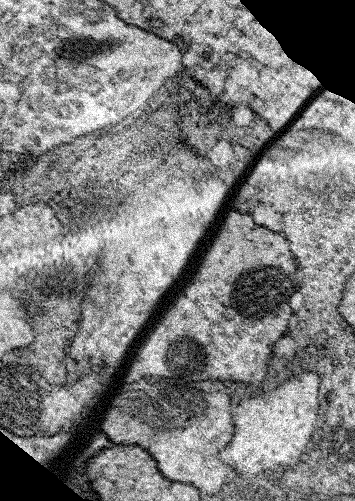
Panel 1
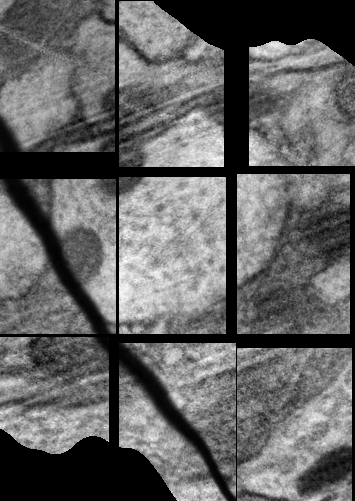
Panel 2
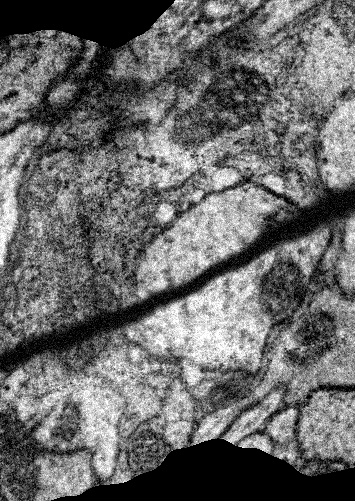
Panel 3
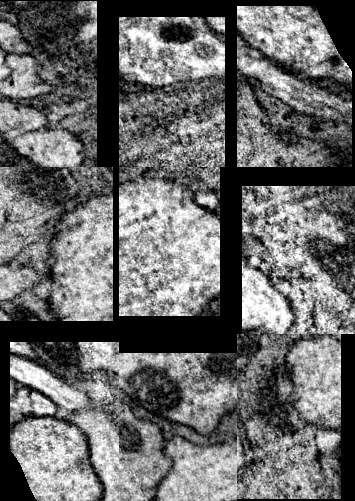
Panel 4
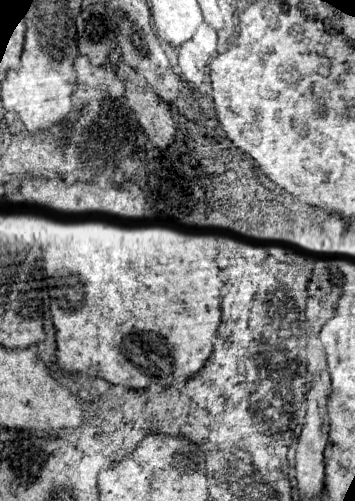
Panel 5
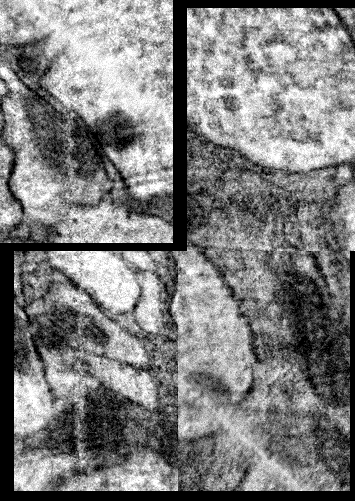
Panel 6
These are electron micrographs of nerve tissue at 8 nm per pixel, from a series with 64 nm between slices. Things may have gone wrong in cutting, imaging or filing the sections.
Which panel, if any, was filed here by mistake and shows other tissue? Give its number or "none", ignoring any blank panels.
none

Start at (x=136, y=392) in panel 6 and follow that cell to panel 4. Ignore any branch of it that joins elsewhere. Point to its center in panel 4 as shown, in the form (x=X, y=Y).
(x=56, y=151)

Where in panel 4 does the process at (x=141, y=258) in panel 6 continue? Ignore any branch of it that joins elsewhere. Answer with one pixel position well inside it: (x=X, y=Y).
(x=11, y=37)

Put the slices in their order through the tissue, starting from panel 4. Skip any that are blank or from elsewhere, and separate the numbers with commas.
4, 3, 2, 1, 5, 6

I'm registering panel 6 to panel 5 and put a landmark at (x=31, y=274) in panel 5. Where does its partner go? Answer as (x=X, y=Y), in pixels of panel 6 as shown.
(x=75, y=133)

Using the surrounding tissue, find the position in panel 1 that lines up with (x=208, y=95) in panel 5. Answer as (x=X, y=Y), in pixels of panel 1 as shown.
(x=9, y=164)

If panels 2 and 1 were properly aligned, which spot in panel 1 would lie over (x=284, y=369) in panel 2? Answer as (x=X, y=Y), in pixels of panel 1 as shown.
(x=109, y=155)

